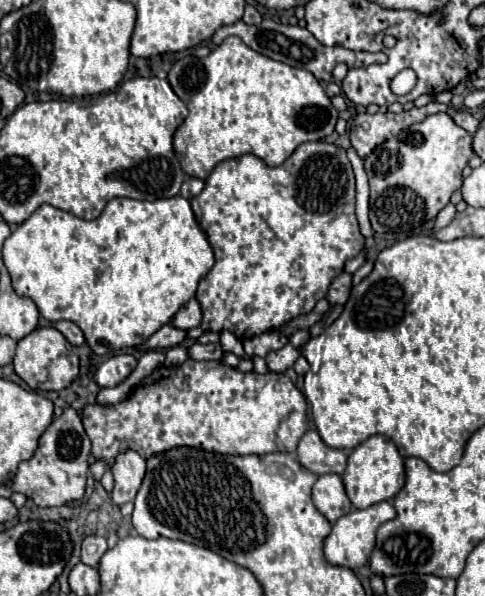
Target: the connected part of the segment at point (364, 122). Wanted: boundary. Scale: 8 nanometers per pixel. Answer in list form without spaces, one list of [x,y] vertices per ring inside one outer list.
[[[428,103],[424,107],[414,107],[410,111],[402,113],[358,113],[354,117],[354,125],[350,129],[350,141],[356,153],[364,159],[374,151],[376,145],[382,145],[386,139],[398,135],[402,129],[406,129],[412,123],[424,121],[428,115],[446,111],[448,107],[442,103]]]

